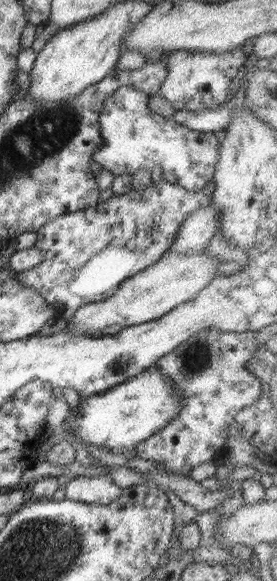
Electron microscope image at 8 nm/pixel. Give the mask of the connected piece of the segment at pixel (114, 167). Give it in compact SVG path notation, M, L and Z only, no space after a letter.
M124 86L115 91L105 102L100 111L99 126L102 143L93 152L92 160L97 161L102 169L108 169L113 175L131 175L137 169L151 169L154 165L161 167L162 177L186 191L200 191L214 179L218 160L218 146L221 145L218 133L191 131L178 125L172 119L165 119L148 107L149 96Z

